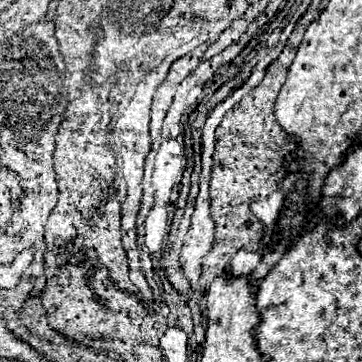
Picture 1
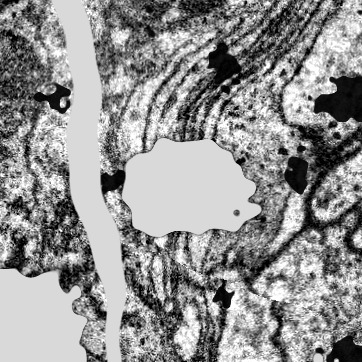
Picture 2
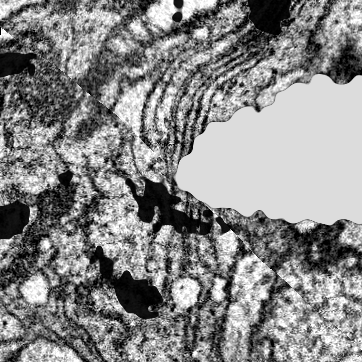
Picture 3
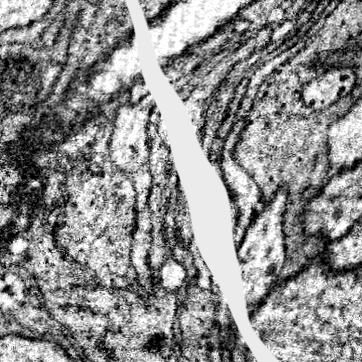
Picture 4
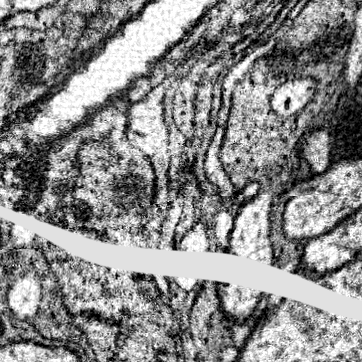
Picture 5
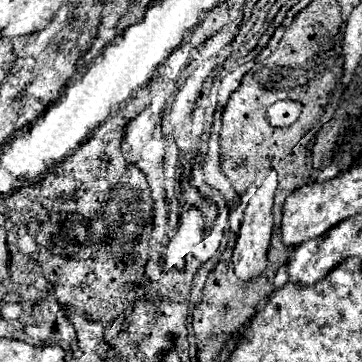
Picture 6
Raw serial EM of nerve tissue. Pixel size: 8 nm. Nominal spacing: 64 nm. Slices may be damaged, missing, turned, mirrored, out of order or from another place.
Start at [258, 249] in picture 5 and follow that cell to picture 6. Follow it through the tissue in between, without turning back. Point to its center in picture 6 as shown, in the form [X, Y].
[251, 254]

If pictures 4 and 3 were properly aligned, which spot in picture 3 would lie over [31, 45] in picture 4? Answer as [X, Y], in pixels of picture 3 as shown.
[47, 26]

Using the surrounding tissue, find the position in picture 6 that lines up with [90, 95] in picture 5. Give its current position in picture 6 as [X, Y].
[87, 112]

